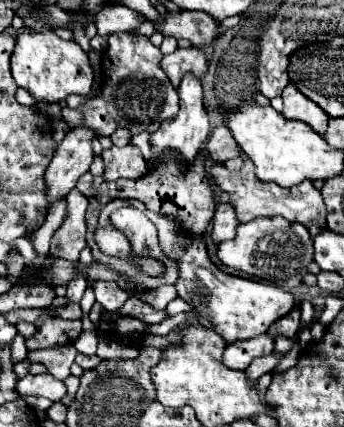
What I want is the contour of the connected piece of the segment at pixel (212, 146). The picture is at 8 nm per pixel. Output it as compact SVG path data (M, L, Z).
M220 126L212 132L212 136L206 142L206 152L216 162L226 162L230 158L236 158L242 154L242 148L236 144L232 132L228 126Z

